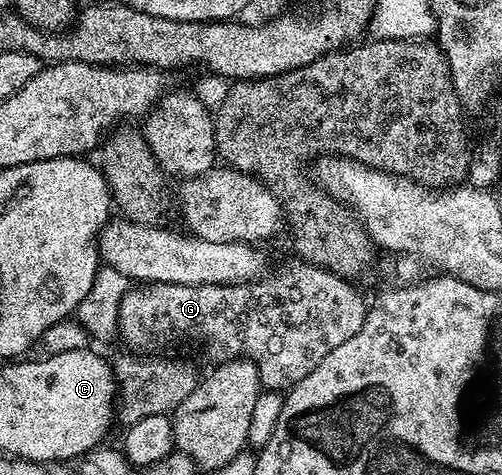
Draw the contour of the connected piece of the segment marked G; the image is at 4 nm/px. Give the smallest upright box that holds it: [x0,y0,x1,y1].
[117,263,367,391]

